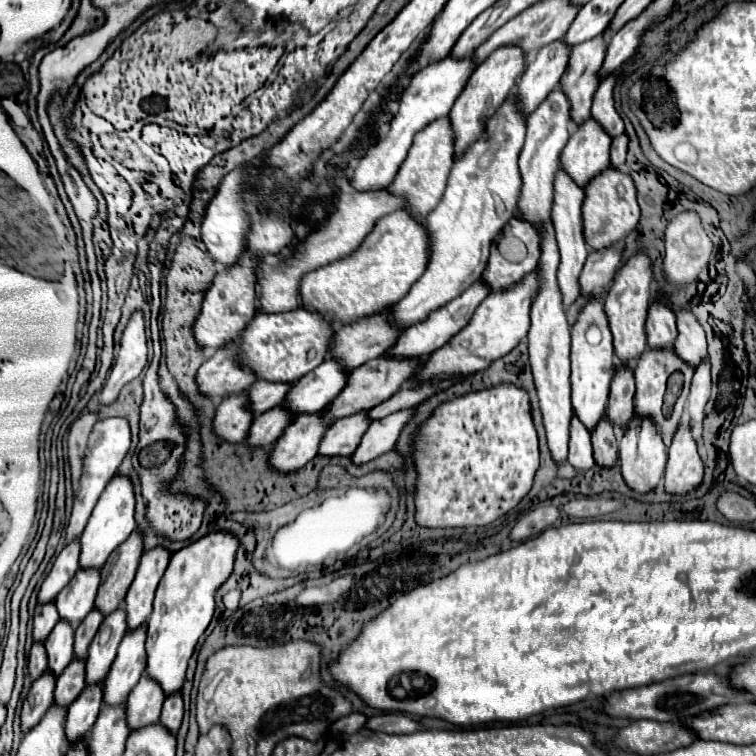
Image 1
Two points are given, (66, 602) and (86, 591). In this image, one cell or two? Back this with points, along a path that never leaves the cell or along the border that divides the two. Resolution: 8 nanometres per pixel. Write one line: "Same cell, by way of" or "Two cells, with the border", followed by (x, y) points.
Same cell, by way of (76, 597)

